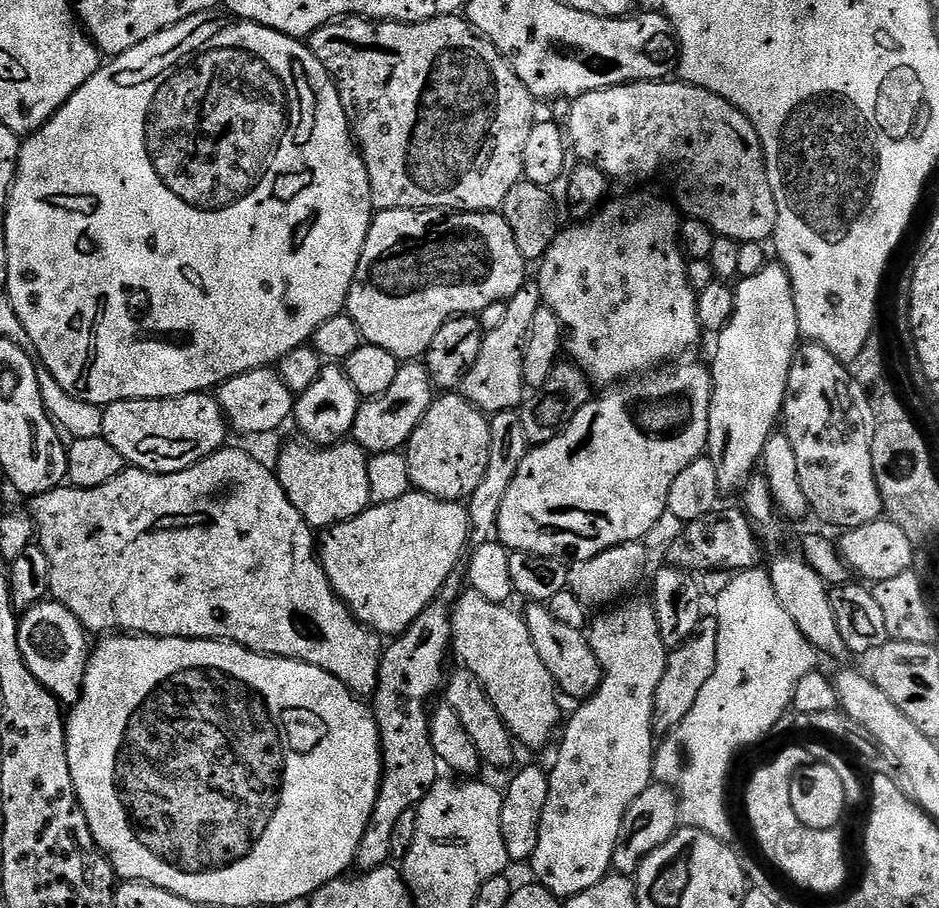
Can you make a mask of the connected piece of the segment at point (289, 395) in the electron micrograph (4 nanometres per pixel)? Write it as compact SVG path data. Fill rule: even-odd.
M272 366L255 368L230 378L220 385L218 399L229 429L244 436L264 436L267 432L276 432L294 416L294 394Z

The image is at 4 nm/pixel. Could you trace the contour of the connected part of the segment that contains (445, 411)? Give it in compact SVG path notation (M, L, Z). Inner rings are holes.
M440 394L426 410L406 445L410 482L417 492L439 500L463 501L478 490L490 463L489 417L459 394Z

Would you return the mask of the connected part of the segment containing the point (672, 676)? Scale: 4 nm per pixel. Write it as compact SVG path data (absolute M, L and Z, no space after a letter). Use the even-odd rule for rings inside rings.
M701 615L698 626L694 626L694 634L686 638L677 648L671 649L666 662L666 674L662 674L662 682L658 682L658 690L654 694L654 714L652 715L652 731L656 734L672 732L690 709L694 707L694 698L702 691L702 686L714 674L714 666L718 662L718 622L715 615Z

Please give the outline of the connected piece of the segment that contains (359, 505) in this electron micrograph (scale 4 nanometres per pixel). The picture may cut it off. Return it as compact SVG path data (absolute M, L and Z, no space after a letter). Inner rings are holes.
M300 442L304 444L288 444L280 452L280 461L274 464L274 471L278 482L282 486L282 490L286 490L286 498L290 498L290 502L294 502L294 510L298 510L298 514L302 514L304 521L312 527L313 530L327 530L335 526L346 522L350 518L354 518L358 514L362 514L372 504L370 498L370 470L368 469L368 457L369 453L360 448L354 442L341 442L339 444L329 444L327 446L313 446L308 442Z

